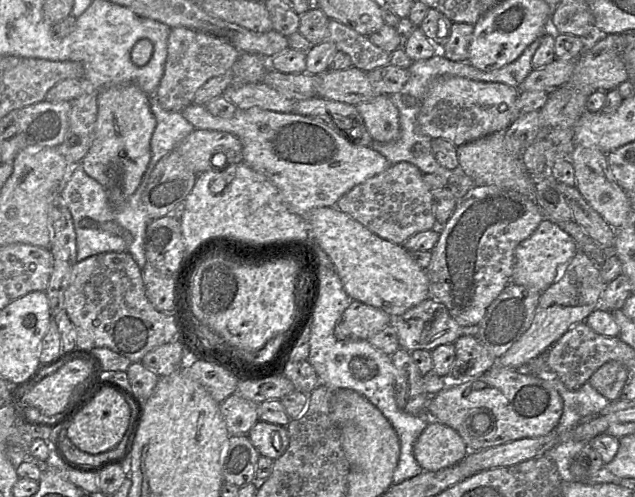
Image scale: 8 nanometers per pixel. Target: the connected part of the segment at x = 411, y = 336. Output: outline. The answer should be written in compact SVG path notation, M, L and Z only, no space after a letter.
M430 298L398 316L391 316L390 324L397 331L400 348L409 352L432 351L443 344L453 344L462 336L462 327L447 308Z

